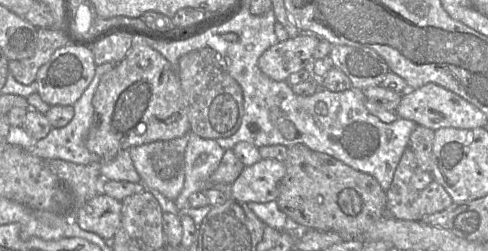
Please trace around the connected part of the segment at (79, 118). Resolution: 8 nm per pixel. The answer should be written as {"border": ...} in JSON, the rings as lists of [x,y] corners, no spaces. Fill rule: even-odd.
{"border":[[[108,62],[102,65],[98,65],[90,84],[83,92],[81,97],[73,105],[74,117],[72,120],[62,128],[52,128],[46,137],[35,141],[32,147],[24,149],[27,149],[32,155],[43,159],[61,159],[80,165],[87,165],[93,162],[98,162],[98,156],[90,152],[86,146],[86,140],[94,116],[94,106],[92,102],[93,96],[99,85],[101,77],[106,72],[115,68],[118,63],[119,62]]]}

